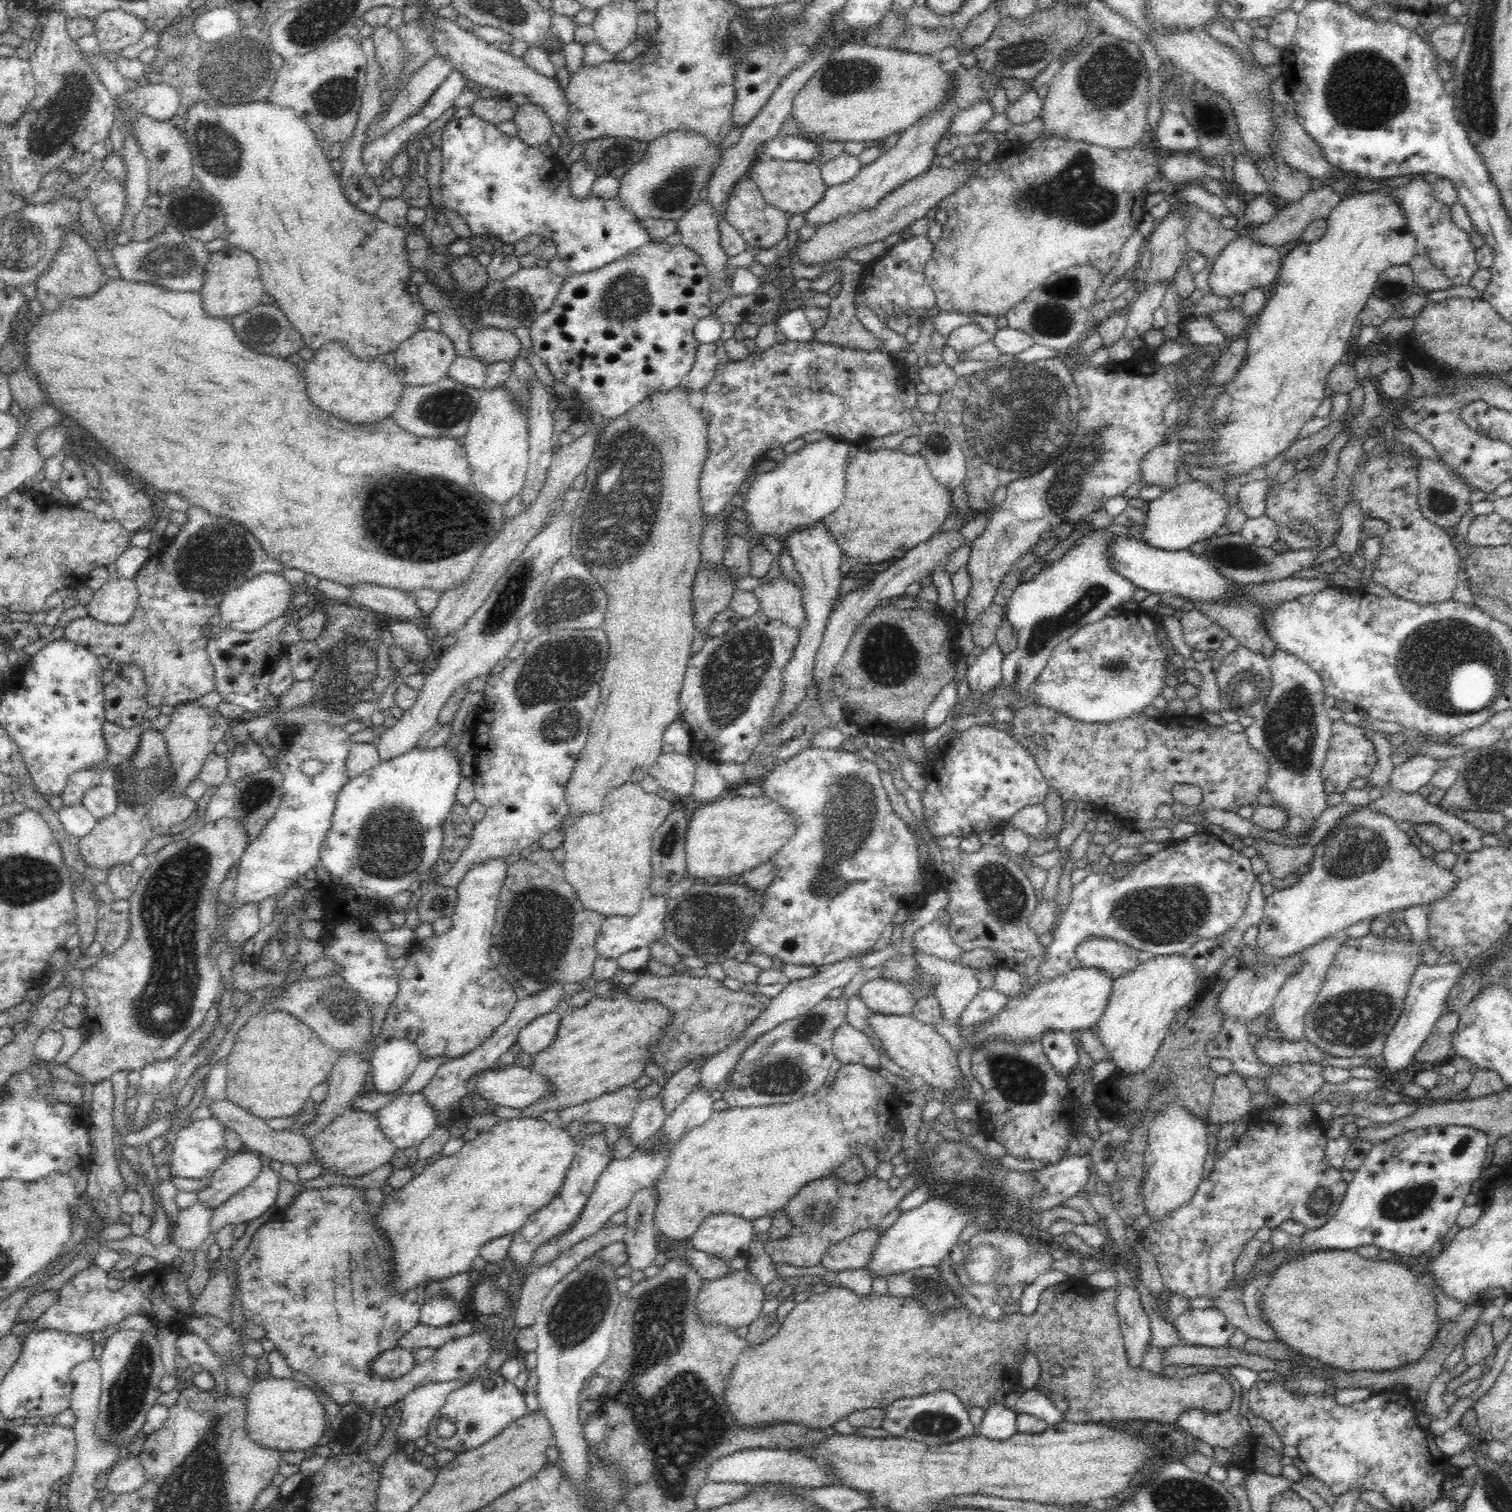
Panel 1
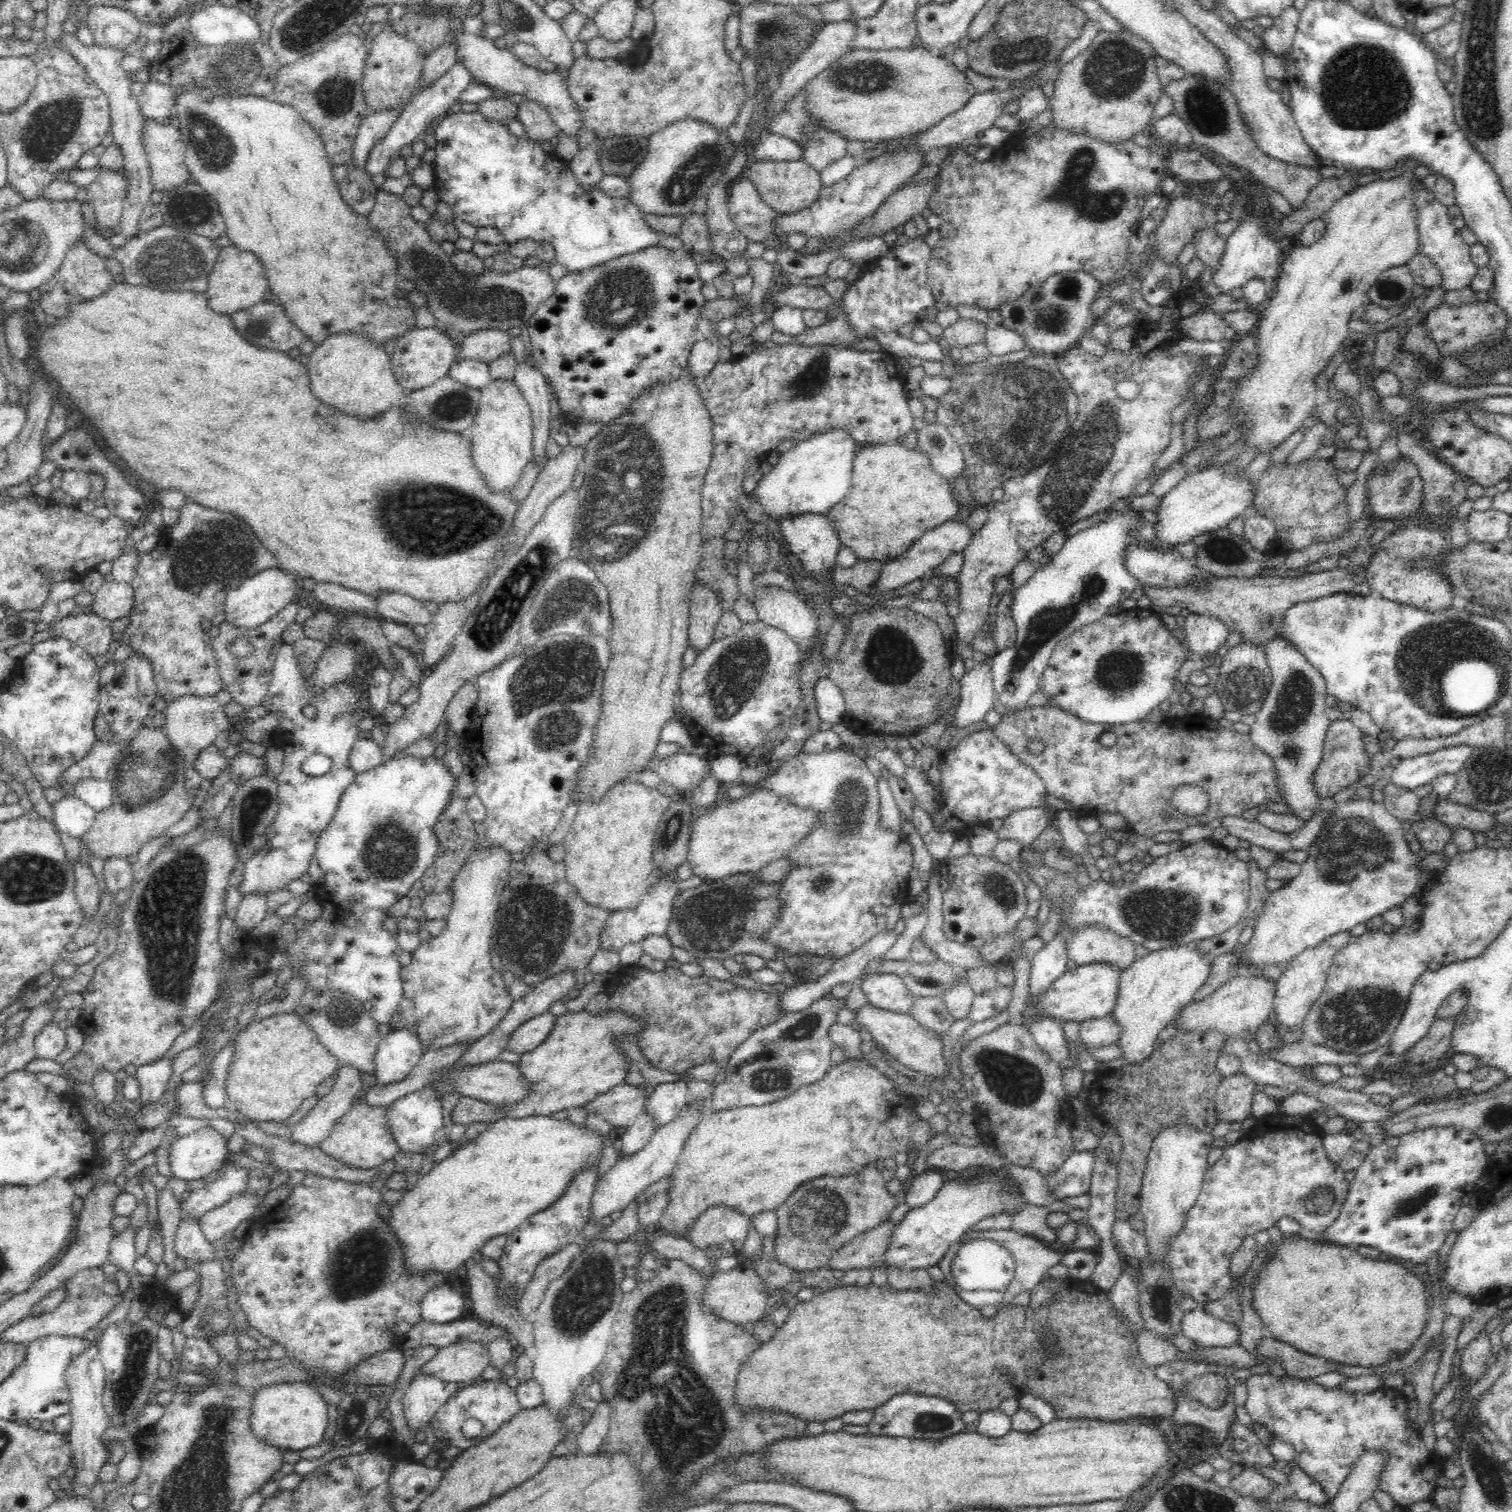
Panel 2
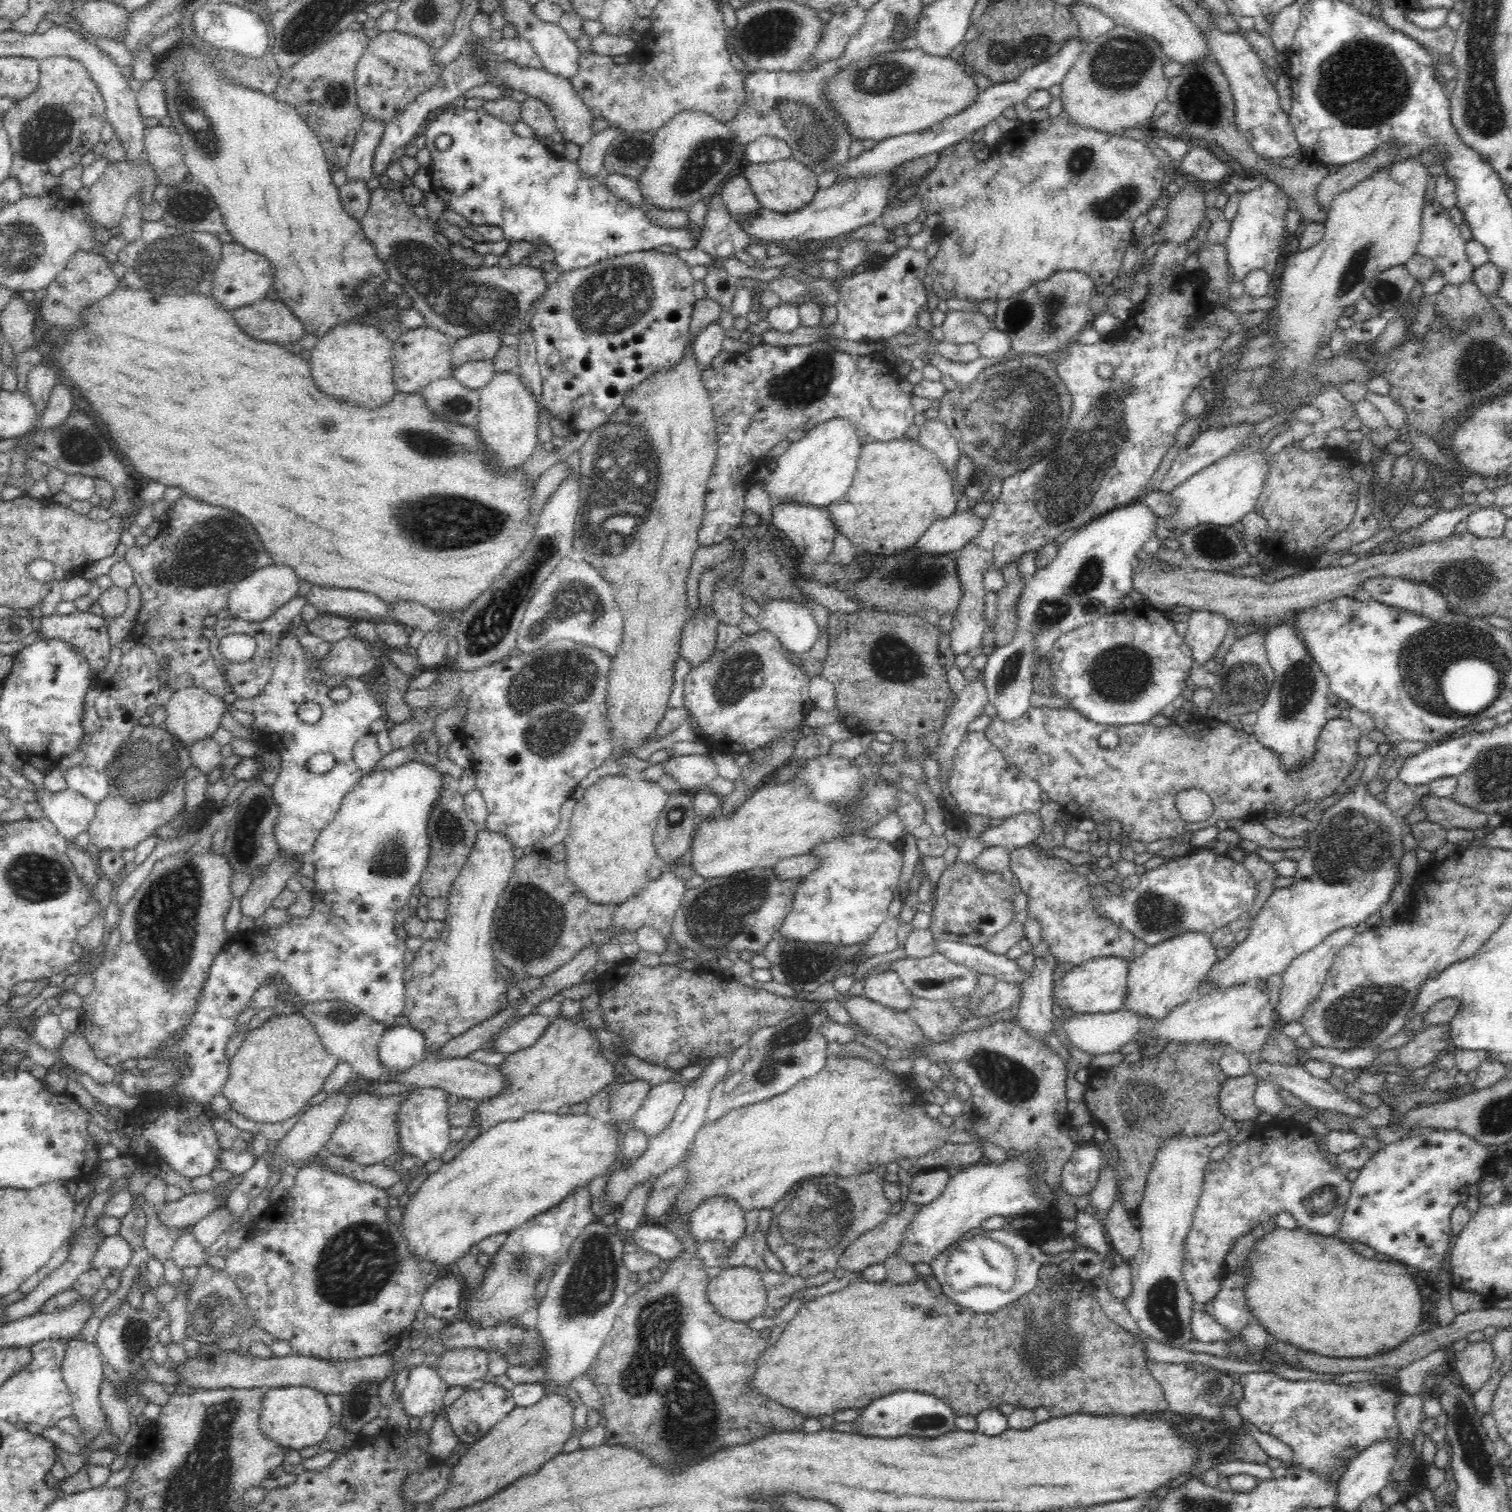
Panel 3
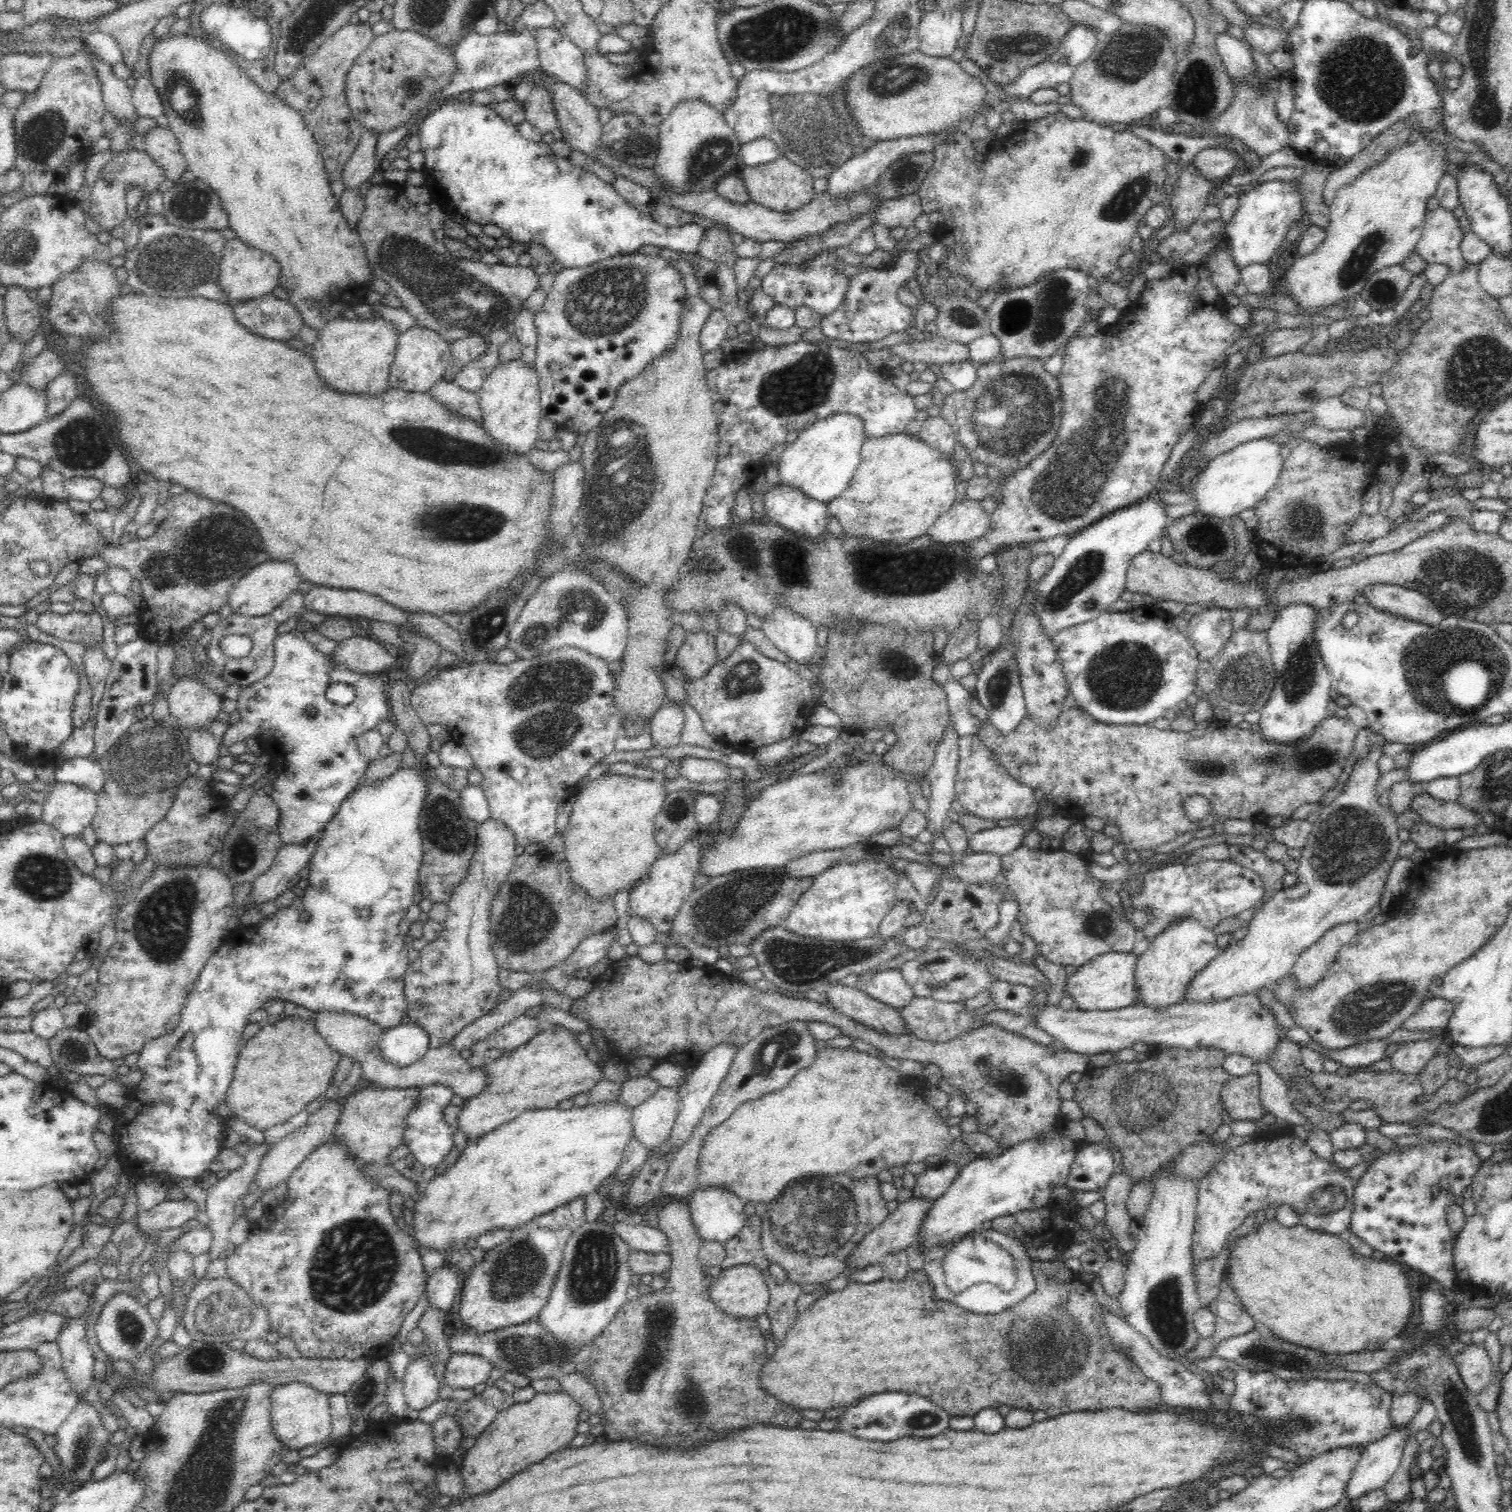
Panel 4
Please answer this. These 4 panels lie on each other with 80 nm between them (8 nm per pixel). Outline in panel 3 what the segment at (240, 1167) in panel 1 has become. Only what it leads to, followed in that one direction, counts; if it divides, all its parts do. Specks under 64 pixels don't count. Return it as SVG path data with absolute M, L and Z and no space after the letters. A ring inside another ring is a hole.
M212 1188L208 1191L184 1195L177 1201L164 1202L156 1215L164 1226L182 1228L182 1226L194 1226L199 1220L207 1217L214 1210L214 1206L216 1201Z

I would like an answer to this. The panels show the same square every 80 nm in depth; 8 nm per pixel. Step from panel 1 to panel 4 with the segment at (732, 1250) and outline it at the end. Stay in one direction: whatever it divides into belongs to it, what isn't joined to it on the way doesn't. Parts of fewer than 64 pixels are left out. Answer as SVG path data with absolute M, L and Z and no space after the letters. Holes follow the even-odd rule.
M696 1186L688 1201L692 1222L704 1242L724 1243L736 1236L746 1222L745 1203L727 1188Z

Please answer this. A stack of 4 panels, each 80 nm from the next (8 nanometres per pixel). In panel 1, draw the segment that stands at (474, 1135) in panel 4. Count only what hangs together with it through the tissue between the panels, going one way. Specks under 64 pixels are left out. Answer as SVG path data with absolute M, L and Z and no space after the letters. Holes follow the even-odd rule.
M622 992L610 999L595 995L585 1006L561 1012L556 1036L546 1048L531 1055L533 1062L528 1067L546 1079L550 1092L534 1104L520 1108L522 1117L537 1118L548 1110L559 1111L582 1104L632 1084L642 1076L646 1060L651 1061L650 1050L662 1038L671 1017L671 1012L663 1004L634 1001Z

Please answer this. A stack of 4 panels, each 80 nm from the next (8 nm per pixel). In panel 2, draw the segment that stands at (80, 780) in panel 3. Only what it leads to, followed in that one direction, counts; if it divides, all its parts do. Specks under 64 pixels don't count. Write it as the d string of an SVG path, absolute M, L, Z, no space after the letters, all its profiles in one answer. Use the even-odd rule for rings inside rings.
M83 778L74 784L73 795L92 807L96 813L112 805L113 784L110 778Z

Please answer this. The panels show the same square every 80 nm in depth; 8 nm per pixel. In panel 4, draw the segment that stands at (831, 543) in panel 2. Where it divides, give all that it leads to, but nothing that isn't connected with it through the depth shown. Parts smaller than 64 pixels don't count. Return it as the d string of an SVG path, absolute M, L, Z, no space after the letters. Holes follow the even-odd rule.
M779 482L761 495L766 520L796 534L818 538L827 530L827 503L810 498L799 488Z

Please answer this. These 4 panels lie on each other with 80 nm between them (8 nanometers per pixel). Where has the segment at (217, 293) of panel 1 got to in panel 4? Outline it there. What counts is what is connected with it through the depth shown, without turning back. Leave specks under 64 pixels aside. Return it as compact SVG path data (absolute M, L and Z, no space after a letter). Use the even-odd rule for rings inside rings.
M238 237L226 240L220 261L219 287L229 295L229 302L253 300L272 293L278 286L280 273L280 263L271 254L242 242Z

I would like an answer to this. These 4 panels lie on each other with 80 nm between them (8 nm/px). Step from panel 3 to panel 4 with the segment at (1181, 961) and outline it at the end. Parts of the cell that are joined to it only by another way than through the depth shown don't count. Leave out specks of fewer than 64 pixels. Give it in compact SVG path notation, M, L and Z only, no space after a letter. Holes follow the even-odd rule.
M1194 919L1173 921L1168 929L1149 942L1148 948L1137 958L1134 976L1139 990L1139 1001L1154 1008L1166 1008L1180 1003L1192 976L1220 954L1222 948L1218 947L1216 936L1215 929L1206 929Z

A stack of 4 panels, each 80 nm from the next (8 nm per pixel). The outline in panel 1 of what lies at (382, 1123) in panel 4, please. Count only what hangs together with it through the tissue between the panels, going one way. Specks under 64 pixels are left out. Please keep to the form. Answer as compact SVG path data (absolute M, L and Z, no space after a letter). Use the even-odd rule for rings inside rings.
M351 1106L340 1116L337 1116L321 1133L312 1140L320 1164L297 1166L298 1179L303 1182L316 1178L318 1174L342 1174L351 1178L358 1178L376 1170L382 1164L389 1162L397 1146L382 1132L377 1114L364 1112Z

